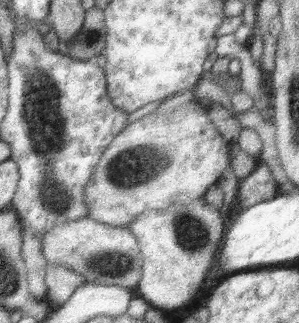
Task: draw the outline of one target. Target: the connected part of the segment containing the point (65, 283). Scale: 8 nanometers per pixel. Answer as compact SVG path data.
M52 266L48 268L47 283L49 286L48 300L58 306L68 303L76 291L87 282L87 277L65 266Z

